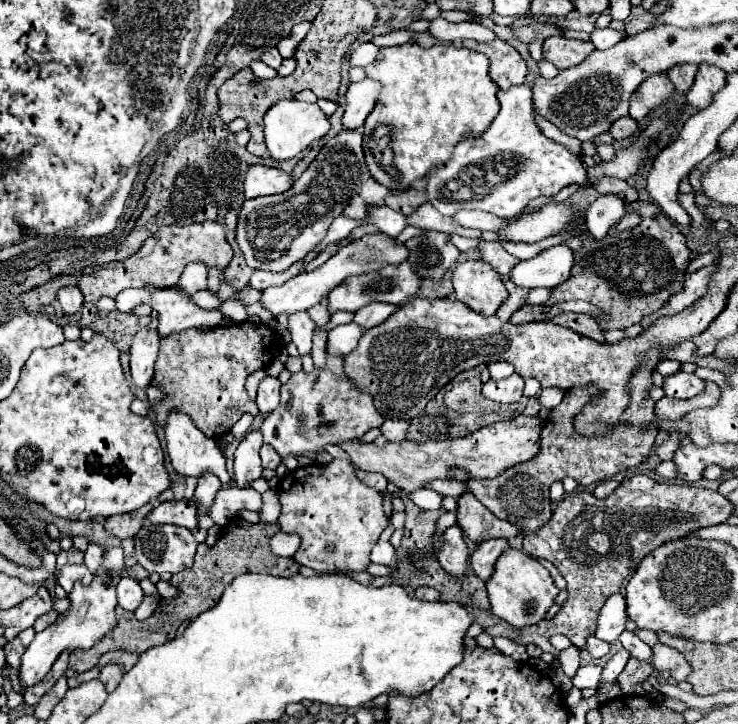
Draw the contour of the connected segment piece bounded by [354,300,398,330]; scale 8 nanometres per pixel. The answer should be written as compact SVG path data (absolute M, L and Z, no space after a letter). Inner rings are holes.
M372 302L372 304L366 304L364 308L360 308L356 314L354 314L354 322L360 324L364 330L368 328L374 328L378 324L382 324L398 306L394 304L380 304L380 302Z

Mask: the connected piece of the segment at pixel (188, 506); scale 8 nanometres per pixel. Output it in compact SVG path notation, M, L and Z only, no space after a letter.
M192 500L162 502L158 508L154 508L148 514L148 520L152 524L174 524L174 526L184 526L188 530L194 530L198 526L196 504L192 504Z

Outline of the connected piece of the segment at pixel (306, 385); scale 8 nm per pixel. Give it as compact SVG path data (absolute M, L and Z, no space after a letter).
M328 356L324 368L312 372L296 372L280 390L280 406L272 410L264 424L262 436L282 458L292 454L322 452L328 444L340 444L364 436L370 428L382 426L384 416L374 408L372 396L362 392L344 372L344 358Z

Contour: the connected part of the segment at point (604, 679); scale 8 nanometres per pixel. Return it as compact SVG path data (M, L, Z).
M624 648L618 650L618 652L606 662L606 666L604 666L604 670L602 670L602 676L600 676L600 686L598 686L598 688L602 688L602 686L612 686L612 684L616 682L618 674L624 670L628 658L630 658L630 652L628 652L628 650L624 650Z

